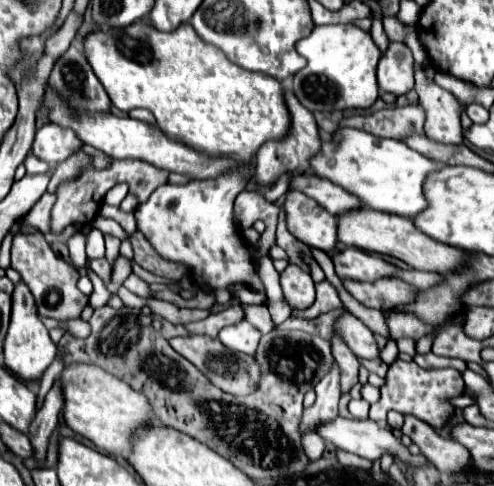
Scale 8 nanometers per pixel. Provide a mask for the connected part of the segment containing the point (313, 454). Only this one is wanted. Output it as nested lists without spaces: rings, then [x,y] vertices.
[[[308,433],[302,437],[302,447],[310,457],[310,461],[314,461],[324,453],[324,439],[318,433]]]

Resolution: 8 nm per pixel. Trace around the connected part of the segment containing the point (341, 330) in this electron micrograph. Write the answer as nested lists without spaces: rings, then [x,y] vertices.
[[[348,311],[336,319],[334,335],[338,335],[350,347],[350,351],[360,359],[374,359],[380,355],[372,331]]]

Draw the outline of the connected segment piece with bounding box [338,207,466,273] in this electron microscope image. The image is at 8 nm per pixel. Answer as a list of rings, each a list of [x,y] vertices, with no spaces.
[[[364,207],[364,211],[348,211],[348,215],[338,217],[338,241],[348,247],[358,247],[362,251],[390,255],[390,257],[396,257],[396,259],[408,263],[412,269],[434,271],[434,273],[456,271],[462,267],[462,263],[466,259],[464,251],[448,247],[448,245],[424,235],[420,229],[416,229],[412,219],[374,211],[370,207]]]

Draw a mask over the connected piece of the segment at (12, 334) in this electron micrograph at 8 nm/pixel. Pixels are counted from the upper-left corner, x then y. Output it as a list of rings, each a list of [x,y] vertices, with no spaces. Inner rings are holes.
[[[18,281],[12,293],[12,319],[10,329],[4,341],[4,363],[6,367],[22,377],[24,381],[40,381],[48,365],[52,363],[52,347],[56,347],[48,335],[48,329],[38,317],[36,303],[32,293],[28,291],[28,285],[24,281]]]

